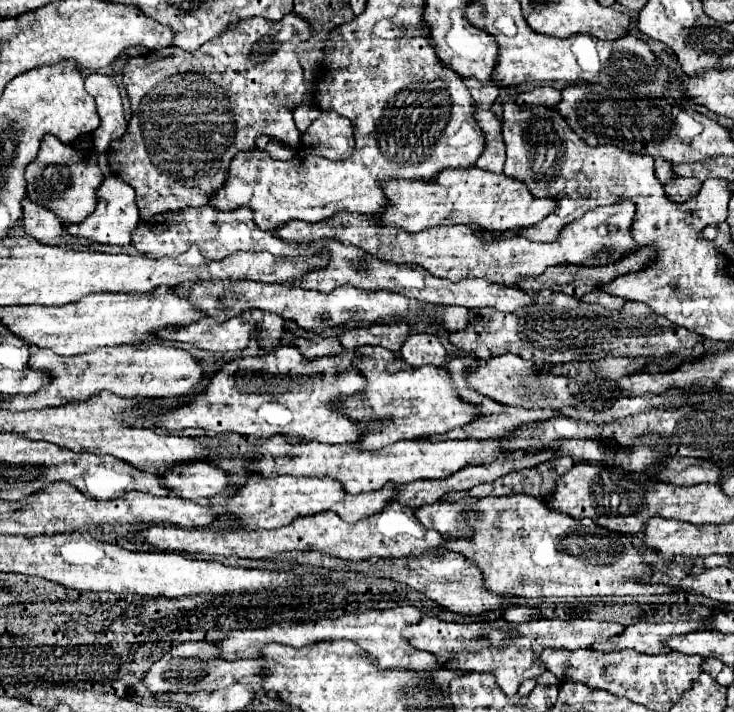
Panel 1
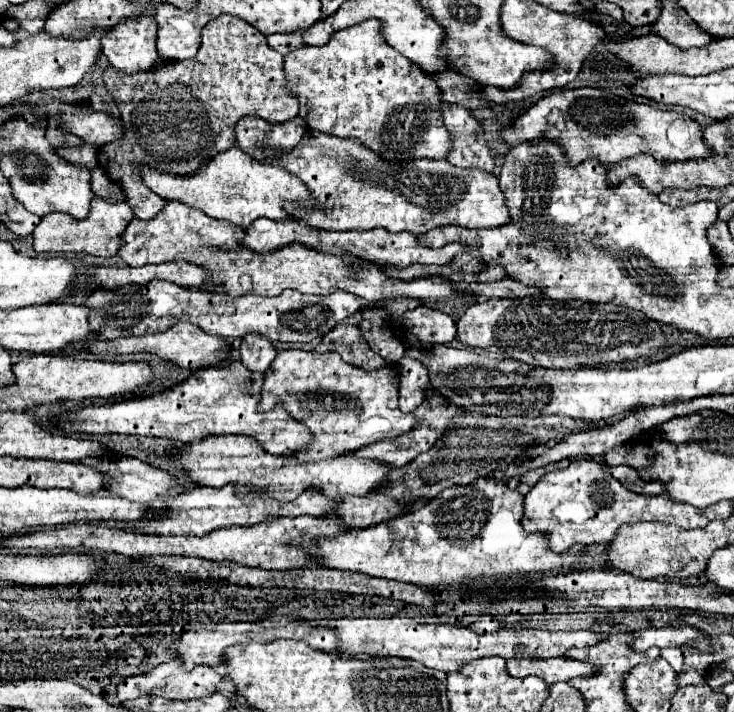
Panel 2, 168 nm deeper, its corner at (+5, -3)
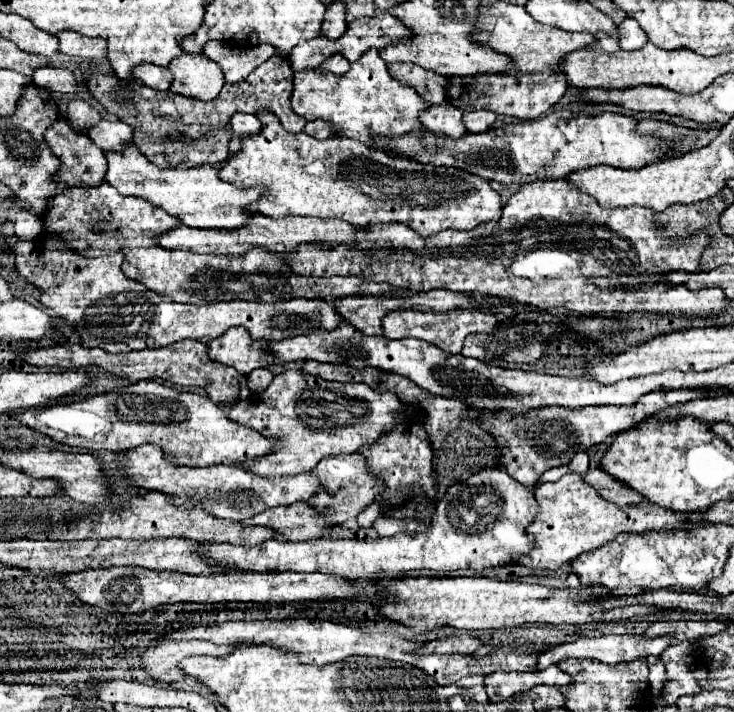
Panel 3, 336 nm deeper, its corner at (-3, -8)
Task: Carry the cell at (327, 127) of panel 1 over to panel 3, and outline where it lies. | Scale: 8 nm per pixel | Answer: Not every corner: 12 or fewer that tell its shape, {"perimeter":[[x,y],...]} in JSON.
{"perimeter":[[264,108],[220,180],[270,218],[402,222],[420,236],[500,220],[458,168],[290,134]]}

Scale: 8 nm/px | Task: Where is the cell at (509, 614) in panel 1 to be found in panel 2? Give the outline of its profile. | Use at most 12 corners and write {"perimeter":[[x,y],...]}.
{"perimeter":[[478,615],[472,629],[478,633],[494,633],[500,629],[500,617]]}

